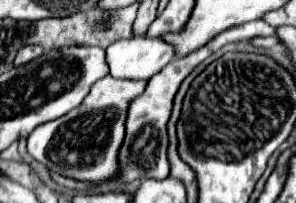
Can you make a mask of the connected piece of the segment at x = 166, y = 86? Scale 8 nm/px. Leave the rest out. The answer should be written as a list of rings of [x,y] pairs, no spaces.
[[[255,20],[243,26],[235,26],[231,30],[227,30],[227,38],[219,38],[215,36],[209,44],[205,44],[203,48],[183,56],[183,58],[175,58],[171,60],[159,74],[155,74],[155,78],[149,80],[147,90],[135,98],[135,102],[131,102],[131,110],[129,110],[129,118],[127,118],[127,136],[125,142],[119,150],[119,162],[121,162],[121,176],[119,182],[133,182],[137,178],[167,178],[169,176],[169,160],[167,160],[167,146],[169,146],[169,136],[167,136],[167,122],[171,116],[171,108],[173,108],[173,100],[175,94],[181,86],[181,82],[213,52],[217,52],[221,46],[229,44],[229,42],[237,42],[237,40],[251,40],[255,36],[273,36],[277,32],[277,28],[269,26],[263,20]]]

